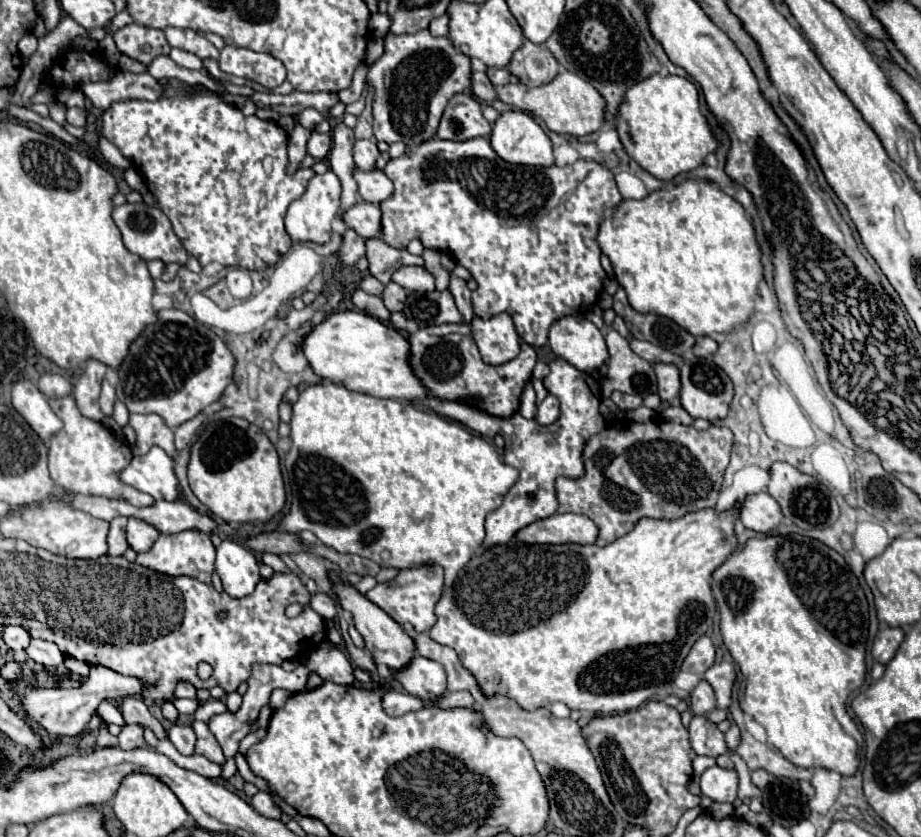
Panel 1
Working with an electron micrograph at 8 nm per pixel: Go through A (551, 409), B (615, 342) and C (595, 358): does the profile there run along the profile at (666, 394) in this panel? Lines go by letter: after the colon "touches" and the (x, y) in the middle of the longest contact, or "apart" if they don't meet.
A: apart
B: touches (655, 377)
C: apart

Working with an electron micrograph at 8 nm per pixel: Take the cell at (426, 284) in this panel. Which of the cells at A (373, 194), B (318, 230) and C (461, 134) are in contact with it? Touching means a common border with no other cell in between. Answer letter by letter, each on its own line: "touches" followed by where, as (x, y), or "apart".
A: apart
B: apart
C: apart

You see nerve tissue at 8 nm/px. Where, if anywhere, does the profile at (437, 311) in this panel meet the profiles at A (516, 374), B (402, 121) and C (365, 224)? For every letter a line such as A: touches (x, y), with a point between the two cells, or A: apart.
A: touches (441, 324)
B: apart
C: apart

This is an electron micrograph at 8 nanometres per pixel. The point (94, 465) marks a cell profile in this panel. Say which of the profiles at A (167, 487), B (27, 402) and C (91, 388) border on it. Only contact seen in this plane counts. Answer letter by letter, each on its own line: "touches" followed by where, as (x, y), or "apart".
A: touches (132, 485)
B: touches (57, 417)
C: touches (81, 412)

